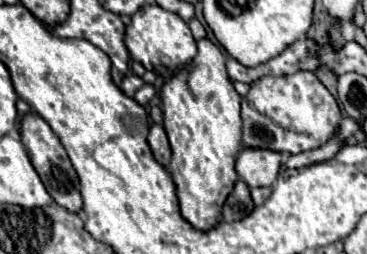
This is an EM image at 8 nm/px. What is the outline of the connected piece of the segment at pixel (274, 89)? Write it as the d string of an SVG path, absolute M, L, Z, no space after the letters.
M296 71L282 77L262 77L250 85L250 93L242 97L242 143L252 149L270 149L276 153L302 153L324 145L340 121L340 109L328 89L312 71Z

